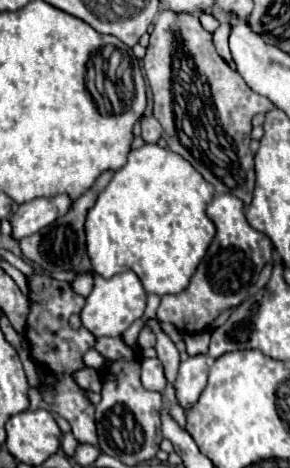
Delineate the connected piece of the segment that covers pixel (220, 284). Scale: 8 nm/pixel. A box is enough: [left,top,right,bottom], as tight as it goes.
[158,194,274,332]

